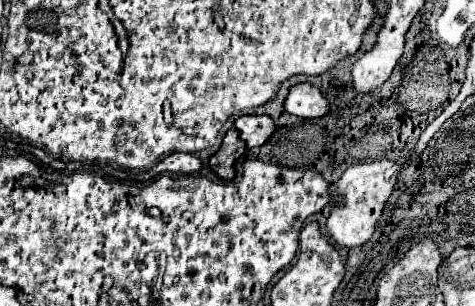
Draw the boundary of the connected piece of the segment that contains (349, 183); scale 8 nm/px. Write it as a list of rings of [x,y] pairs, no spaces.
[[[375,160],[375,162],[363,162],[359,166],[351,166],[343,172],[343,176],[335,186],[335,202],[327,218],[327,232],[331,242],[335,242],[337,246],[353,248],[365,244],[371,238],[375,222],[397,182],[397,174],[401,172],[401,168],[405,166],[399,162]]]

